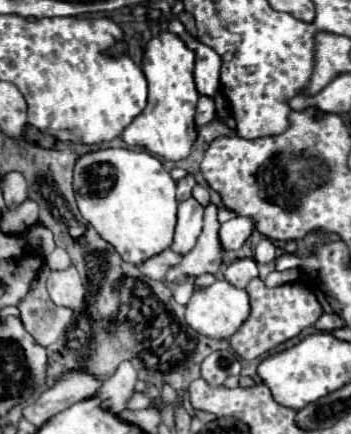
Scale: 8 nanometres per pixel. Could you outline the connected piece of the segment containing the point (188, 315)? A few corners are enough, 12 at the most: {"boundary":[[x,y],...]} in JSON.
{"boundary":[[225,279],[197,289],[185,321],[229,339],[249,317],[249,295]]}

